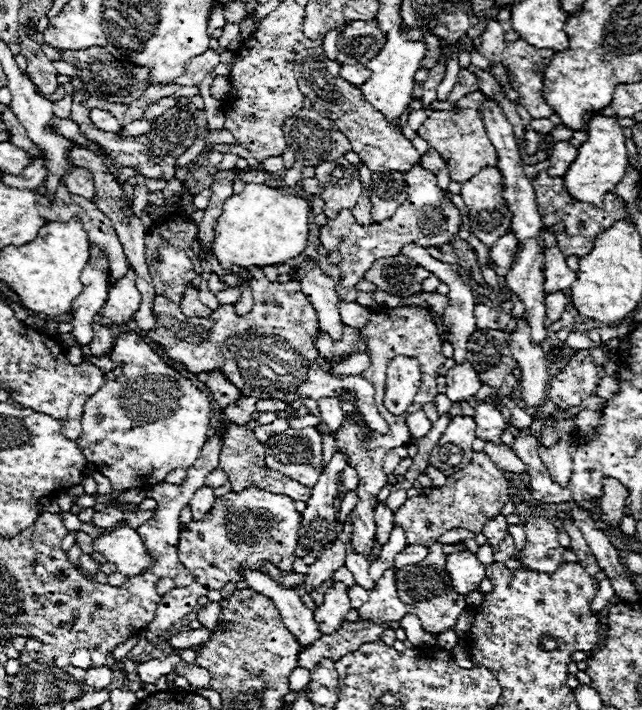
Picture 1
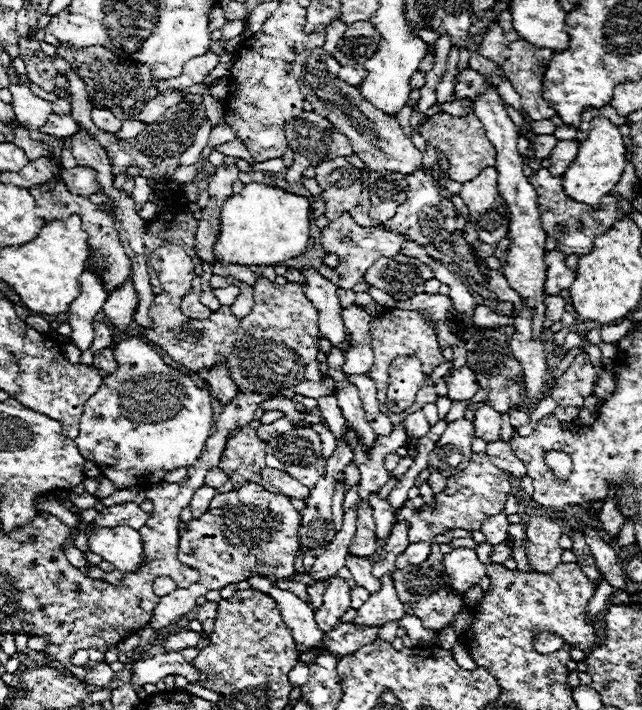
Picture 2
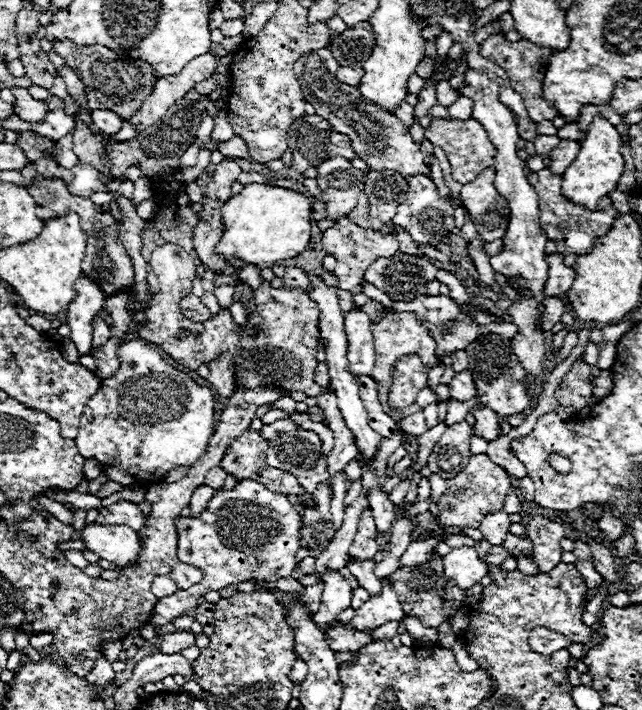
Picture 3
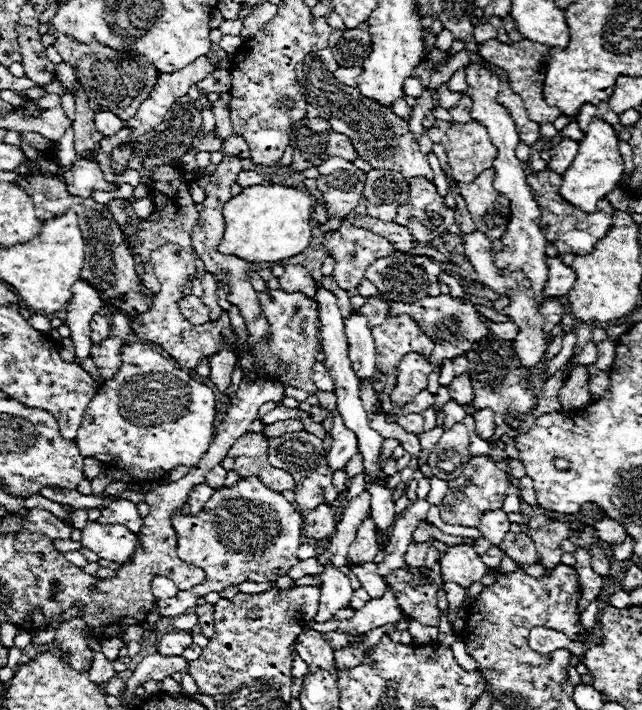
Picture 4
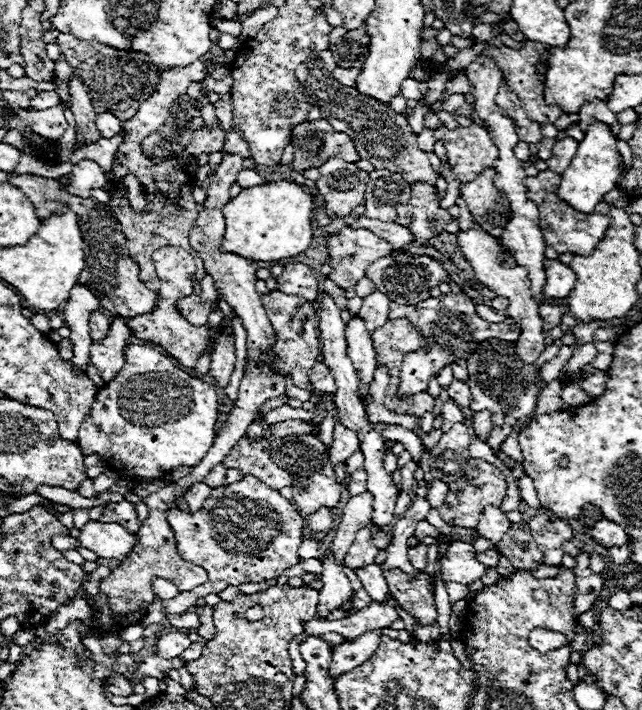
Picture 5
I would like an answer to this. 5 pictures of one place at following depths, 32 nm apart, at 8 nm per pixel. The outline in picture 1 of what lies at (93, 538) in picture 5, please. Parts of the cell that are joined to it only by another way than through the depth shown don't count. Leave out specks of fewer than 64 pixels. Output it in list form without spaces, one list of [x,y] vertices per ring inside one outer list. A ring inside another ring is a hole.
[[[130,526],[100,534],[94,538],[92,548],[112,562],[124,576],[136,576],[152,566],[152,558],[146,554],[140,534]]]

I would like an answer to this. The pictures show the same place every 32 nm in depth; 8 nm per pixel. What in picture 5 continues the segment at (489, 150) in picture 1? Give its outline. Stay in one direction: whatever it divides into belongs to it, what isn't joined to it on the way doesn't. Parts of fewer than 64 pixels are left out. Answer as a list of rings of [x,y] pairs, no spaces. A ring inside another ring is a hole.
[[[476,124],[470,128],[460,126],[456,130],[440,126],[434,130],[434,138],[444,142],[450,164],[462,182],[474,180],[474,176],[484,168],[492,168],[492,160],[496,160],[496,146],[492,144],[492,138]]]

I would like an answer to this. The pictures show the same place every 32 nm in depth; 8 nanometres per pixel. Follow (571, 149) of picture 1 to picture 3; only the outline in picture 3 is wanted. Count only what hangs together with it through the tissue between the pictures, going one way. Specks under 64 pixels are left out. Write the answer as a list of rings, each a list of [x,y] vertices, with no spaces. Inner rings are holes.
[[[560,140],[560,144],[550,154],[550,166],[548,166],[550,172],[564,174],[564,170],[576,158],[578,148],[580,148],[580,142],[576,142],[576,140]]]

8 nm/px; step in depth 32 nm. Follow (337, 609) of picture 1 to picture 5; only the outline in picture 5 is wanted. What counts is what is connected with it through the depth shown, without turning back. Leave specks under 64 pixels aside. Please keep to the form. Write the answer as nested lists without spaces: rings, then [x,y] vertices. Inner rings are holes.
[[[332,554],[322,558],[322,590],[320,590],[320,602],[318,602],[318,616],[326,616],[334,612],[338,606],[344,604],[348,596],[352,596],[350,580],[344,574],[344,566],[336,562]]]

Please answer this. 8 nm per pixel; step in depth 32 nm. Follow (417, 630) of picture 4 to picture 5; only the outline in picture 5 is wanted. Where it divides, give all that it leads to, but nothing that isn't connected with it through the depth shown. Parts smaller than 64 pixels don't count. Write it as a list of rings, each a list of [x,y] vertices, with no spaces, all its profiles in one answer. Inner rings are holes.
[[[415,625],[412,636],[421,642],[434,641],[440,636],[440,628],[437,625]]]

